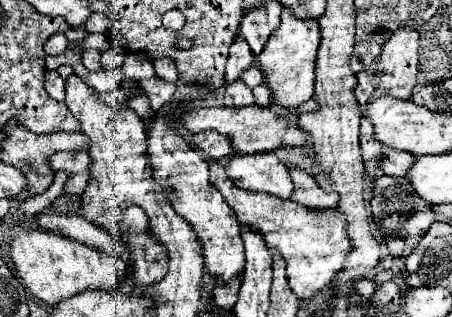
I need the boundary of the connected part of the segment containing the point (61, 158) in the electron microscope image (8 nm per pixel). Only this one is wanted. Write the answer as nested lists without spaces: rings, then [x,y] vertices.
[[[56,153],[54,161],[48,161],[54,171],[68,171],[69,180],[64,185],[64,191],[70,195],[82,195],[87,186],[90,171],[90,155],[88,153]]]

